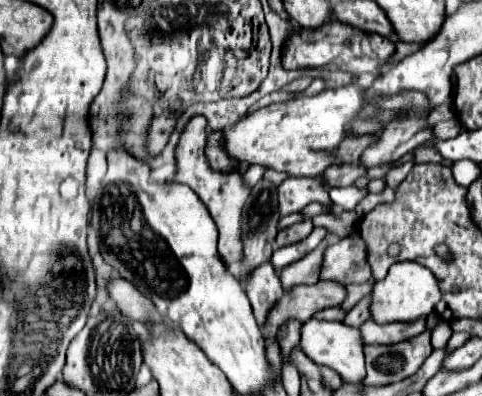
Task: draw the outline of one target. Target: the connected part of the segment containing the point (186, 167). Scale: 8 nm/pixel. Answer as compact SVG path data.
M195 116L189 124L187 130L183 132L179 146L177 146L177 176L175 182L187 184L207 206L213 222L217 224L219 230L219 254L225 264L235 264L241 260L241 210L243 204L249 196L249 188L243 184L241 174L219 174L209 168L207 158L205 158L205 118Z

